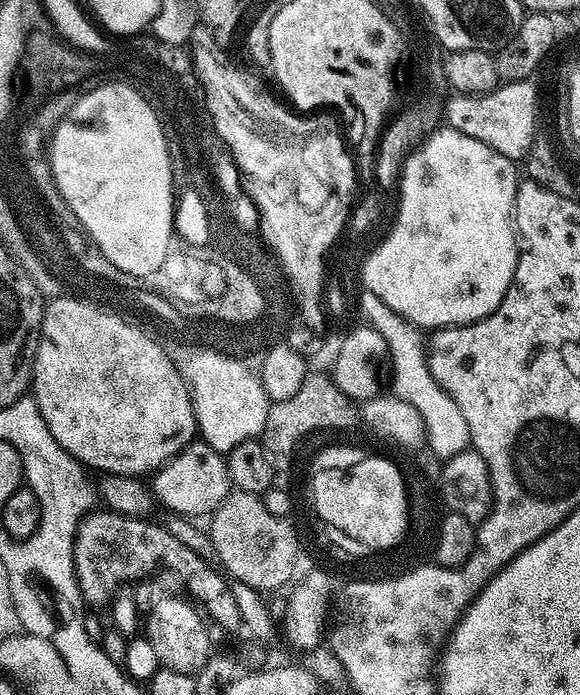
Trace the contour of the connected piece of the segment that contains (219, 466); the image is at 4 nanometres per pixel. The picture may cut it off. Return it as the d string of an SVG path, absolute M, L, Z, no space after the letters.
M205 442L188 444L173 460L163 464L151 480L150 488L155 499L161 505L164 503L169 508L169 513L187 518L211 517L216 508L222 506L228 493L233 491L228 477L227 459L220 451Z

